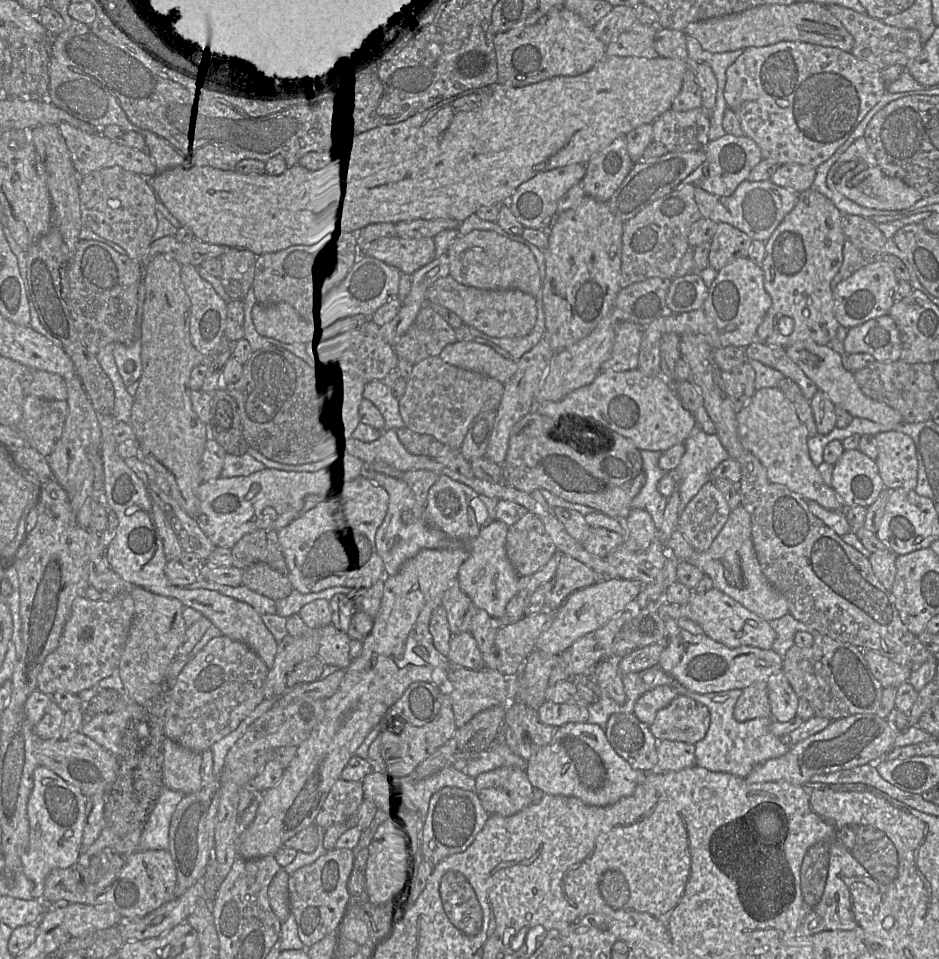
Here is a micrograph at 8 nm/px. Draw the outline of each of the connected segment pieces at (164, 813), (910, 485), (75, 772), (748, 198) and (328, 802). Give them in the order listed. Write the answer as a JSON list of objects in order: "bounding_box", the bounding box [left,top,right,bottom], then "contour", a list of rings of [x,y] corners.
[{"bounding_box":[137,788,185,850],"contour":[[[163,788],[145,824],[137,850],[169,850],[169,830],[172,815],[184,797],[185,794],[180,791]]]},{"bounding_box":[874,430,918,490],"contour":[[[889,430],[874,435],[878,449],[875,460],[879,474],[888,490],[914,490],[918,478],[916,447],[908,435]]]},{"bounding_box":[35,732,118,797],"contour":[[[81,732],[72,733],[67,739],[43,739],[36,735],[35,757],[39,765],[49,768],[66,782],[77,787],[86,797],[97,792],[108,792],[118,774],[118,758]]]},{"bounding_box":[694,179,798,242],"contour":[[[770,179],[742,181],[730,196],[711,194],[699,187],[694,189],[694,199],[703,218],[718,223],[728,223],[745,232],[752,240],[766,242],[784,217],[795,207],[798,193],[778,186]]]},{"bounding_box":[314,778,363,829],"contour":[[[339,778],[331,787],[314,825],[327,829],[346,821],[356,814],[363,800],[361,781],[346,781]]]}]

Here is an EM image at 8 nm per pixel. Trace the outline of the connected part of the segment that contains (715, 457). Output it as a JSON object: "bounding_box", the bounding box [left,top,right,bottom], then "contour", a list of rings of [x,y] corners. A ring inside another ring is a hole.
{"bounding_box":[676,428,729,515],"contour":[[[698,428],[685,440],[685,453],[676,471],[676,488],[680,494],[679,515],[701,487],[711,481],[711,473],[729,458],[716,434],[706,434]]]}

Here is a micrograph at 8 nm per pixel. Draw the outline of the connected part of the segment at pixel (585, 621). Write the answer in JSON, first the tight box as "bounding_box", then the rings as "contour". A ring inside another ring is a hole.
{"bounding_box":[535,578,643,654],"contour":[[[613,578],[572,593],[554,612],[553,622],[539,636],[535,649],[549,654],[562,654],[580,638],[605,626],[622,612],[635,609],[635,599],[643,586],[637,580]]]}

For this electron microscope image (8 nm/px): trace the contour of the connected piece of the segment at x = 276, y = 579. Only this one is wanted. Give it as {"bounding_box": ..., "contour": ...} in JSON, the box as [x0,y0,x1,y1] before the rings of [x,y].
{"bounding_box":[242,561,294,601],"contour":[[[265,561],[243,569],[242,585],[275,601],[285,598],[294,590],[286,573],[280,573]]]}

